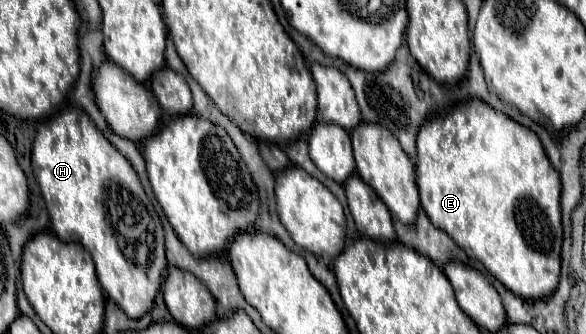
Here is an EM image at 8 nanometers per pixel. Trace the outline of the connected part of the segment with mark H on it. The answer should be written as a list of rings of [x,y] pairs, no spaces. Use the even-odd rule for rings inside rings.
[[[66,108],[38,128],[32,144],[32,168],[52,216],[56,236],[62,242],[80,242],[96,264],[96,276],[106,296],[112,298],[128,318],[142,318],[152,308],[156,294],[162,288],[168,262],[160,218],[152,210],[132,164],[100,134],[84,110]]]

